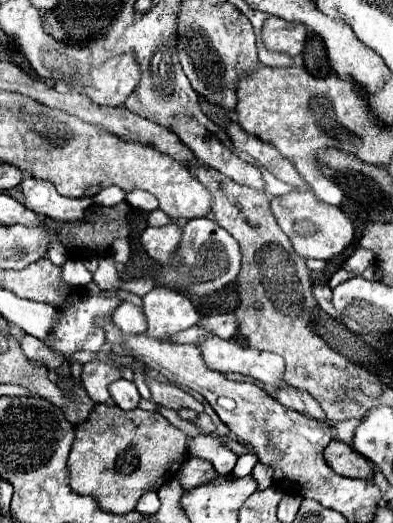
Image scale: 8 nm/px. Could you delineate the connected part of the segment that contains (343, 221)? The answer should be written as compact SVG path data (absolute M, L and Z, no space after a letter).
M292 191L284 197L274 197L270 207L276 223L292 241L294 251L304 259L330 259L332 255L344 251L354 239L352 221L338 207L320 201L312 191Z

